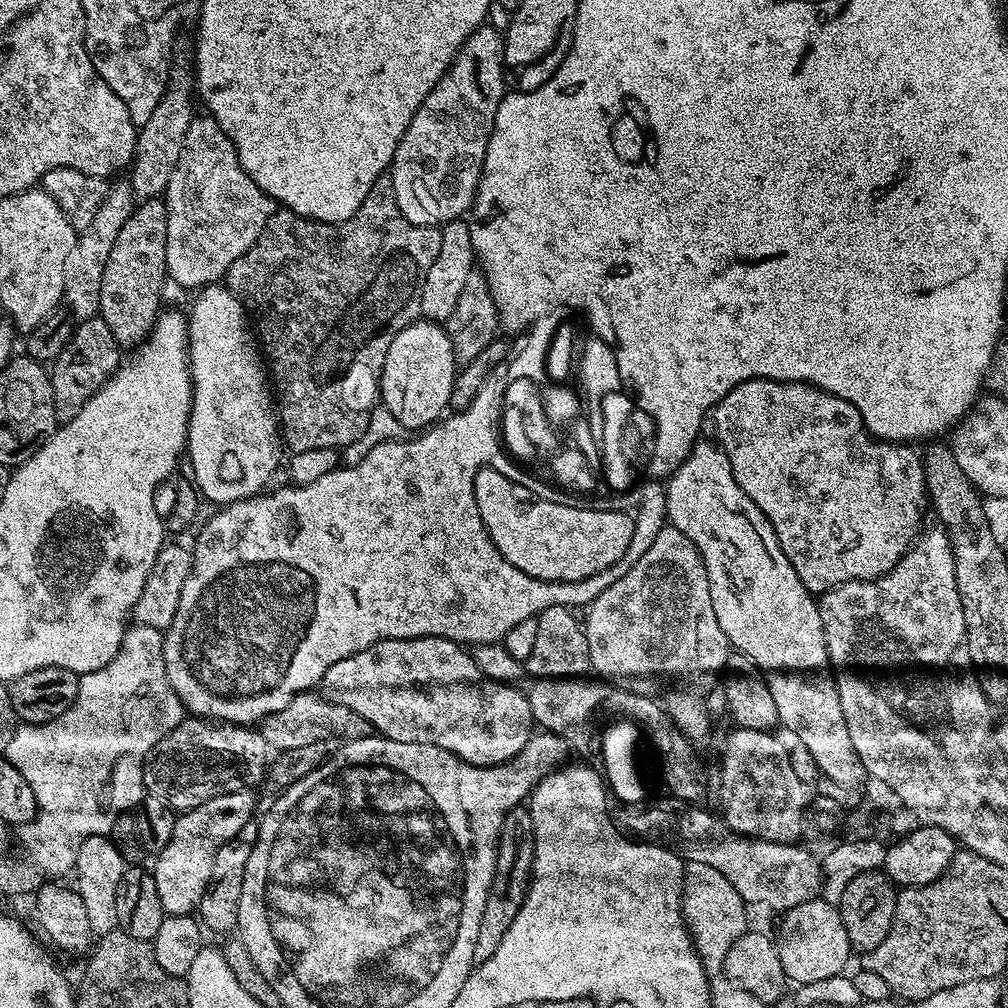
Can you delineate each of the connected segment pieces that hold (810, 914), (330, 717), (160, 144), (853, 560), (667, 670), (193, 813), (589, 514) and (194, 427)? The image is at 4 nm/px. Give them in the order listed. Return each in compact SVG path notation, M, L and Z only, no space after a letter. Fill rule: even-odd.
M816 897L810 902L799 903L786 913L781 915L777 932L774 932L778 958L781 959L782 970L787 981L794 981L795 985L809 984L810 982L822 982L825 978L832 978L845 973L852 947L849 935L842 923L839 907L825 898Z
M316 690L298 693L293 700L286 702L286 706L282 706L282 710L265 716L258 730L266 738L269 749L277 753L298 750L298 746L310 746L323 740L337 742L357 740L363 736L371 736L374 732L372 724L366 722L362 714L350 710L350 706L332 704Z
M173 83L164 91L164 97L158 102L154 114L139 125L136 133L136 155L130 165L133 197L141 201L163 197L168 189L170 174L174 174L174 166L178 166L178 154L182 154L182 142L186 142L186 130L190 130L193 118L192 96L187 86Z
M747 380L738 385L734 390L730 390L730 394L726 394L716 403L716 407L710 413L710 424L716 427L715 443L724 449L726 458L730 458L730 466L734 470L734 478L738 482L738 486L742 486L742 490L750 498L750 502L754 502L754 506L758 506L758 510L762 510L762 514L766 514L766 518L770 522L770 526L774 526L774 534L778 538L778 542L782 546L782 550L786 554L786 558L790 558L790 566L794 566L794 570L798 574L798 578L802 578L802 586L806 586L806 590L813 594L823 594L837 588L839 584L845 584L851 580L876 580L879 576L885 576L891 568L895 566L904 555L907 554L909 548L915 544L917 537L922 532L920 519L924 516L924 506L926 510L926 489L924 487L924 462L919 451L915 452L915 447L908 444L889 444L887 440L875 439L864 429L864 423L860 417L860 411L854 406L850 406L850 402L846 402L837 396L831 396L829 392L823 392L820 388L813 388L810 384L790 384L778 380Z
M665 526L658 530L650 550L614 586L606 586L584 614L591 671L597 677L612 682L652 680L655 676L700 680L715 672L723 673L729 663L730 645L722 626L718 626L718 618L714 618L706 566L694 542L677 528Z
M252 790L222 794L218 798L210 798L202 806L177 815L170 842L155 853L156 865L150 868L154 886L158 886L158 898L167 915L187 916L199 909L202 894L206 894L210 874L214 871L214 858L218 850L222 850L222 846L226 846L226 842L230 842L234 834L246 826L246 822L254 819L252 811L256 808L256 794Z
M493 468L478 470L474 478L474 498L478 502L478 514L502 558L506 558L510 566L518 566L522 574L530 574L530 578L546 582L578 582L582 578L606 572L616 565L622 554L626 554L630 538L634 538L636 521L627 512L582 510L578 506L546 502L534 498L533 489L506 478L506 474L498 474L498 470Z
M205 286L195 296L191 301L192 312L187 313L192 413L188 423L186 460L192 463L190 476L201 497L205 501L213 500L216 506L223 506L263 493L271 485L268 483L280 464L282 433L270 391L270 376L244 303L226 286Z

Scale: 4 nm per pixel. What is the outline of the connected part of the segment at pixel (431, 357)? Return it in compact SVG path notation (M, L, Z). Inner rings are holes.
M421 318L406 326L406 330L390 342L390 350L386 350L386 362L380 375L383 407L388 408L406 430L427 429L449 411L457 371L447 331L439 323Z

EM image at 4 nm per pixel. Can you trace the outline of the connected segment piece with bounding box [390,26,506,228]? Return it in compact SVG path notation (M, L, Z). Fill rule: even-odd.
M482 26L461 46L460 53L448 67L438 86L434 86L434 90L426 94L426 102L418 106L418 114L410 118L410 126L406 126L406 134L402 134L398 150L394 150L390 169L394 198L398 202L398 210L402 210L411 224L427 228L443 226L451 220L461 219L471 209L484 169L486 146L490 142L494 118L504 95L504 37L500 30Z

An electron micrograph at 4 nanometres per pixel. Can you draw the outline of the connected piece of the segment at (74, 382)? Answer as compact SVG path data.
M99 314L81 320L72 329L70 342L51 365L52 389L57 421L73 420L100 387L116 375L122 363L122 345L114 338L110 326Z

